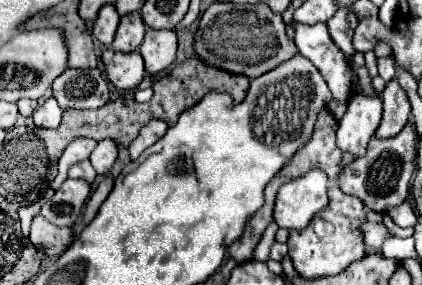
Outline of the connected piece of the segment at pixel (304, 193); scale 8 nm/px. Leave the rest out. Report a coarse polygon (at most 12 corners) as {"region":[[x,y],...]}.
{"region":[[308,171],[276,195],[278,227],[304,229],[328,205],[328,177]]}

